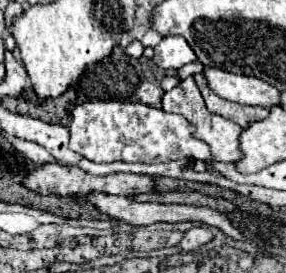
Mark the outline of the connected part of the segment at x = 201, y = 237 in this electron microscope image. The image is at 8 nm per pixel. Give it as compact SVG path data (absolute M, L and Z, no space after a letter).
M196 226L196 228L192 228L192 230L188 230L188 232L184 234L180 246L182 246L182 250L186 250L186 252L194 252L194 250L198 250L200 246L208 244L210 240L212 240L210 228L208 228L208 226Z

